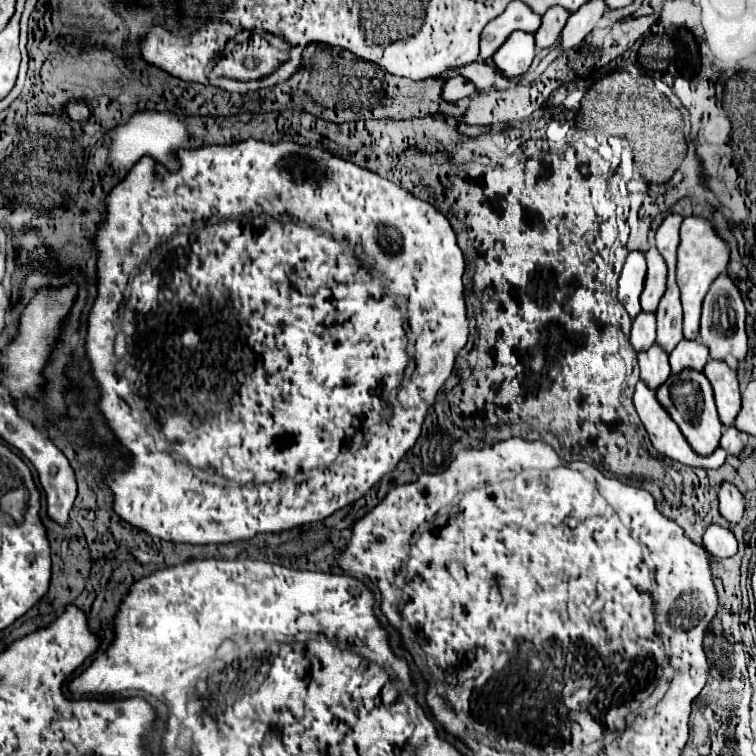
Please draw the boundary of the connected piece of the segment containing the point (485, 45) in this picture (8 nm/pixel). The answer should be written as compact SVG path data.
M523 1L509 3L507 9L499 17L495 17L489 25L485 25L485 29L481 31L479 61L487 61L513 31L533 33L539 25L541 17L535 15Z

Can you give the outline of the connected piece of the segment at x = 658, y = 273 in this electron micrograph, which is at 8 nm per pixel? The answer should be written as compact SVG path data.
M655 247L647 251L645 259L647 259L647 277L645 277L645 289L641 293L641 309L647 313L653 313L657 311L657 305L665 293L667 267Z

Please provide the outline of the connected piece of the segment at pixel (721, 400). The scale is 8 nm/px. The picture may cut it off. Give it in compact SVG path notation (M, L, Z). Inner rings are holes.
M725 361L707 363L703 373L713 387L713 397L715 397L715 405L717 405L717 413L719 413L721 423L725 427L731 427L735 423L739 409L741 409L737 373Z

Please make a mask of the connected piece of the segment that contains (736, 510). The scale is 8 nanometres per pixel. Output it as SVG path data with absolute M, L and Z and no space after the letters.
M725 483L719 491L719 513L729 521L729 523L741 523L743 521L743 495L739 489L731 483Z

